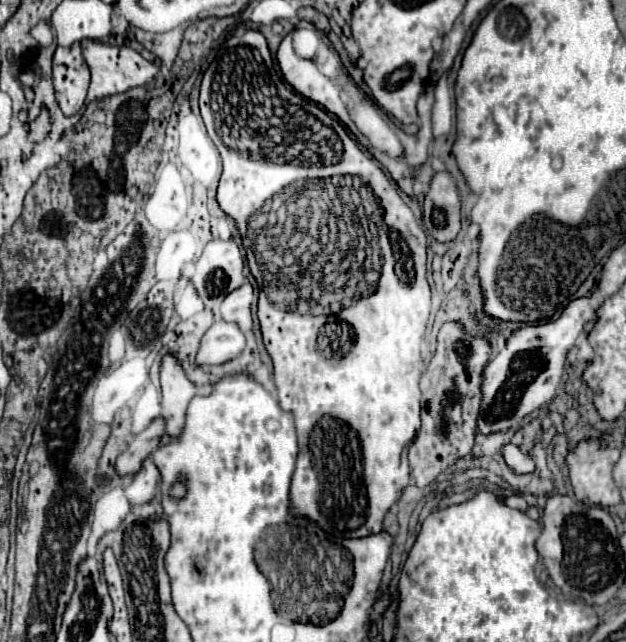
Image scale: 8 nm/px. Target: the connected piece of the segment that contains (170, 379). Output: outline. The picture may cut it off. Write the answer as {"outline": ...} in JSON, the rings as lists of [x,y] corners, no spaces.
{"outline":[[[164,360],[160,370],[160,382],[162,382],[162,408],[166,408],[162,414],[166,418],[166,424],[176,424],[176,430],[170,430],[172,436],[178,436],[184,424],[186,406],[194,394],[202,394],[202,388],[196,388],[182,368],[174,364],[174,360]]]}

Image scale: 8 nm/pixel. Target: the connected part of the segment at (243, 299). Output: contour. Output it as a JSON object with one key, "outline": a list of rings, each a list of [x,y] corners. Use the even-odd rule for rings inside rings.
{"outline":[[[244,282],[240,288],[232,290],[222,306],[222,318],[226,322],[236,322],[242,332],[250,332],[252,330],[252,296],[254,296],[254,288],[250,282]]]}

